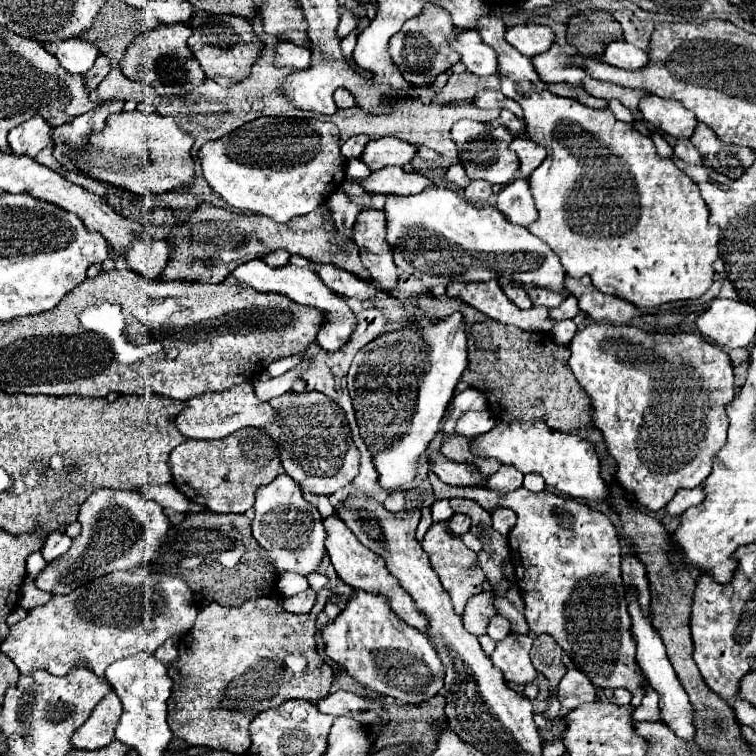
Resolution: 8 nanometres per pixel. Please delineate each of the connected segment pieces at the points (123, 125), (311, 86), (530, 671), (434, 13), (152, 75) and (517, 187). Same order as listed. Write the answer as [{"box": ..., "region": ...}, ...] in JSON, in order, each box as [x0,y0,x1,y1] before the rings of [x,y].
[{"box":[73,111,195,195],"region":[[[121,111],[107,119],[103,133],[93,133],[83,153],[75,153],[73,157],[79,163],[79,169],[103,183],[123,187],[137,195],[161,195],[183,189],[195,181],[195,165],[191,157],[193,143],[195,139],[185,133],[173,117]]]},{"box":[283,51,363,115],"region":[[[313,51],[313,61],[309,69],[297,71],[293,73],[293,77],[287,77],[287,81],[283,81],[283,89],[287,89],[287,97],[291,97],[291,101],[295,101],[295,105],[299,105],[299,109],[307,109],[307,111],[315,111],[315,113],[323,113],[329,115],[329,109],[335,109],[333,103],[333,93],[337,87],[345,87],[351,93],[357,93],[363,87],[363,77],[357,75],[349,64],[345,61],[329,59],[325,53],[321,51]]]},{"box":[491,633,537,683],"region":[[[509,633],[503,641],[497,643],[491,653],[491,661],[497,669],[501,669],[507,683],[531,683],[537,677],[537,671],[529,659],[533,639],[529,635]]]},{"box":[389,5,459,87],"region":[[[427,5],[423,15],[415,17],[413,23],[405,23],[403,29],[389,41],[391,61],[399,67],[405,81],[415,87],[429,87],[437,75],[449,71],[455,63],[459,63],[459,53],[455,53],[449,43],[451,35],[455,35],[455,25],[449,13],[441,7]]]},{"box":[123,25,205,97],"region":[[[159,25],[151,33],[137,37],[135,45],[131,45],[131,49],[127,49],[123,57],[123,75],[131,81],[153,85],[155,89],[163,91],[163,97],[189,95],[205,81],[205,73],[187,45],[189,37],[191,29],[187,25]]]},{"box":[497,179,537,227],"region":[[[515,179],[505,185],[497,195],[497,209],[513,223],[529,227],[537,221],[537,209],[533,205],[533,195],[529,191],[527,179]]]}]

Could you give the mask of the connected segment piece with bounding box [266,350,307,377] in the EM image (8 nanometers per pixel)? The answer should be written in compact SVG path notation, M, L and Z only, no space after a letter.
M304 350L297 355L273 362L267 366L266 370L272 377L281 376L288 370L293 369L304 358L306 353L307 350Z

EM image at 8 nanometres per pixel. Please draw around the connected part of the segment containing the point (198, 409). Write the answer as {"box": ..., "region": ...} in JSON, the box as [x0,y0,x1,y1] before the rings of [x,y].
{"box":[175,383,277,439],"region":[[[241,383],[229,391],[223,393],[203,393],[199,397],[193,397],[187,401],[187,409],[179,413],[179,419],[175,419],[177,429],[191,439],[219,439],[235,433],[241,427],[265,427],[275,419],[277,411],[257,399],[251,383]]]}

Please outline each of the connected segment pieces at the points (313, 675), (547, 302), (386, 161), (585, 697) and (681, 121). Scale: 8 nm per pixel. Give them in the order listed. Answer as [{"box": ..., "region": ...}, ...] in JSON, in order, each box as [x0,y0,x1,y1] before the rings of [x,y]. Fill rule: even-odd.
[{"box":[167,597,333,755],"region":[[[277,597],[245,601],[241,607],[221,607],[209,603],[195,619],[193,629],[177,641],[179,657],[167,667],[173,679],[173,693],[167,705],[167,723],[175,737],[193,747],[221,749],[245,755],[251,747],[249,723],[261,711],[277,707],[289,699],[307,699],[311,703],[329,695],[333,669],[321,667],[323,661],[315,647],[315,621],[309,615],[293,615],[283,609]]]},{"box":[529,287,565,309],"region":[[[529,287],[529,297],[533,305],[543,305],[547,309],[561,305],[565,299],[565,297],[559,297],[559,293],[551,293],[549,289],[535,289],[535,287]]]},{"box":[361,137,417,171],"region":[[[383,137],[383,139],[367,143],[367,147],[365,147],[363,155],[361,155],[361,161],[369,169],[379,171],[379,169],[389,167],[389,165],[403,167],[415,155],[417,155],[417,145],[407,143],[407,141],[399,139],[399,137]]]},{"box":[557,669,597,711],"region":[[[569,669],[557,687],[557,699],[565,707],[563,711],[577,709],[583,703],[597,701],[597,691],[593,683],[577,669]]]},{"box":[639,95,697,139],"region":[[[647,95],[639,103],[639,111],[643,113],[643,119],[667,133],[673,139],[689,139],[697,127],[695,115],[679,105],[679,101]]]}]

